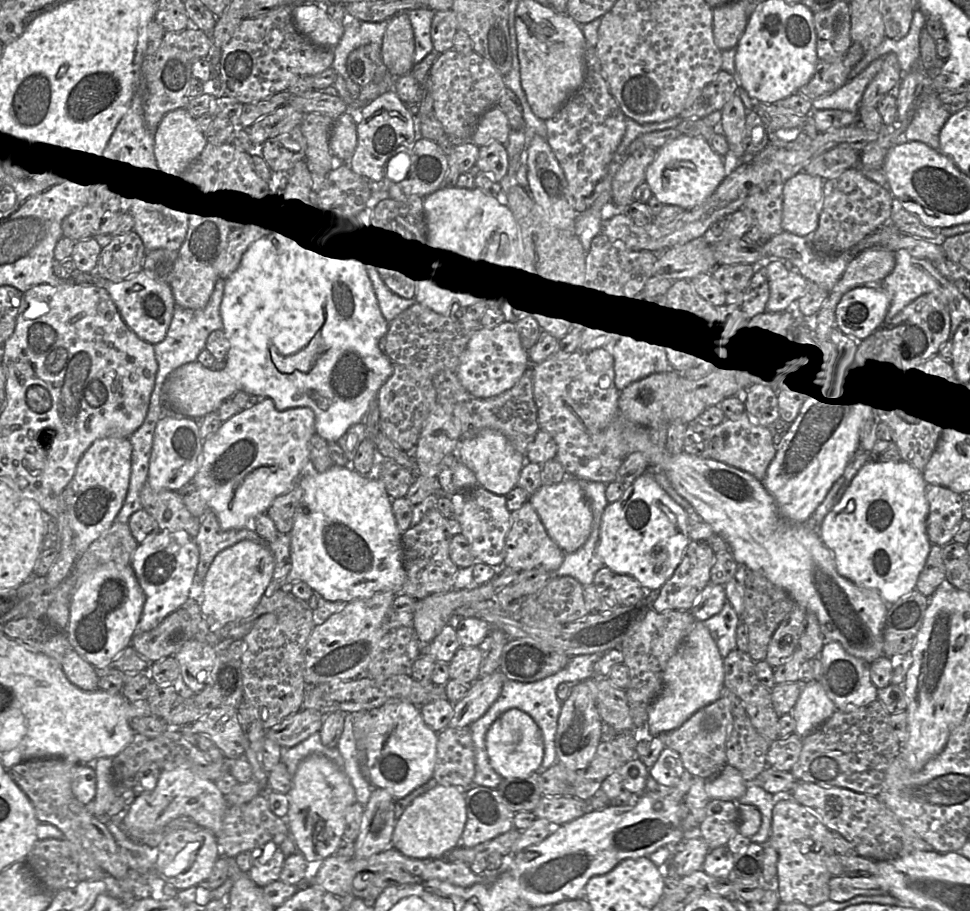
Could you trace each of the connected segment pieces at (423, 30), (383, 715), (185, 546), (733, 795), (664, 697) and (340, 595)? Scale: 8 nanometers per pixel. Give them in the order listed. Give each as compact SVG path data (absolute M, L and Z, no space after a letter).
M410 9L405 11L409 17L414 34L413 63L419 63L433 51L431 24L435 12L430 9Z
M409 702L386 703L370 711L372 728L366 737L371 783L400 799L433 777L438 732L423 720L420 707Z
M182 530L160 531L153 538L148 538L138 545L130 565L145 594L145 604L136 633L153 630L167 616L184 605L194 583L198 562L198 546L195 540Z
M727 764L715 777L706 779L705 789L711 800L737 802L747 791L748 783L735 767Z
M696 621L667 662L662 691L649 707L648 731L656 737L679 728L698 710L723 696L724 689L724 658L704 622Z
M333 465L327 471L318 473L313 470L307 470L299 478L303 494L299 506L294 515L294 523L290 536L290 556L292 568L286 576L286 581L303 581L314 591L329 601L350 602L355 599L368 598L378 591L392 591L396 595L401 592L406 581L406 572L403 566L402 550L402 532L399 530L396 519L392 511L392 499L387 494L383 483L377 478L371 478L368 475L361 475L350 467Z

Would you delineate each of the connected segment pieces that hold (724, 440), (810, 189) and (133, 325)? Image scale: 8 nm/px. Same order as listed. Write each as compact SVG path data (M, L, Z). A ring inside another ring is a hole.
M745 411L739 415L727 415L720 424L712 427L710 436L705 440L701 456L737 467L762 481L776 451L777 446L773 443L771 430L758 424Z
M800 172L784 183L782 229L809 237L818 227L824 181Z
M142 269L121 282L107 281L105 290L111 296L125 324L140 339L156 345L165 338L176 306L169 284L159 282Z

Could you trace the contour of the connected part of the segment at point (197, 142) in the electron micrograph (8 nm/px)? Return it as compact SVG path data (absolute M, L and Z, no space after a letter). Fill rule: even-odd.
M186 108L168 112L154 131L155 155L161 167L178 178L204 150L208 141Z

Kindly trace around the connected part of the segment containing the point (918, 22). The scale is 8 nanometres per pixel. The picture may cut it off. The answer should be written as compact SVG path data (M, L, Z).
M920 9L914 10L908 33L901 39L885 37L875 48L867 50L860 61L852 68L855 76L864 70L872 61L888 53L896 54L902 74L915 69L919 59L919 37L925 27L926 15Z

